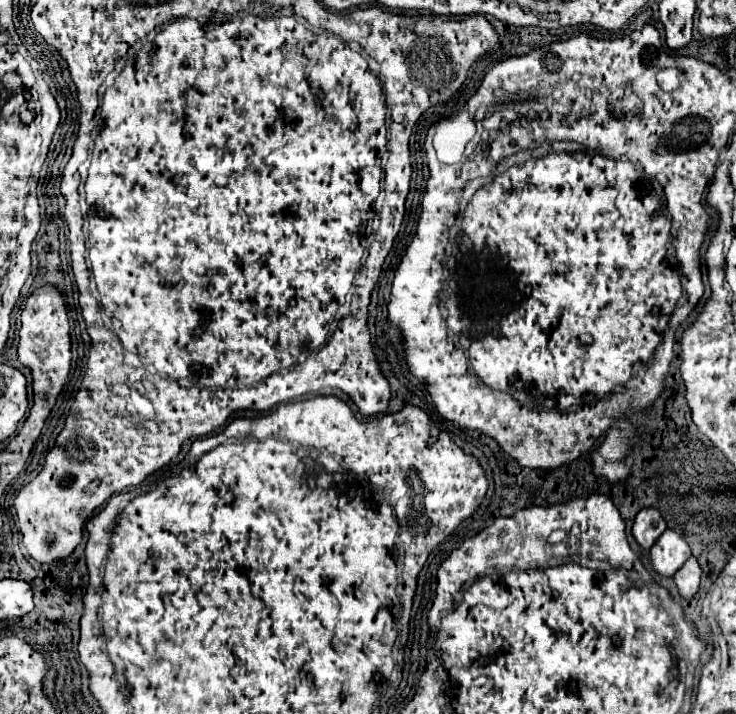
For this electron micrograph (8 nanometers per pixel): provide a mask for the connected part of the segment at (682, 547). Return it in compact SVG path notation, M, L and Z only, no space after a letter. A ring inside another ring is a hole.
M666 529L658 541L650 547L650 557L652 557L652 565L658 573L666 573L666 575L674 575L690 557L690 547L684 541L684 537L680 533L676 533L674 529Z

